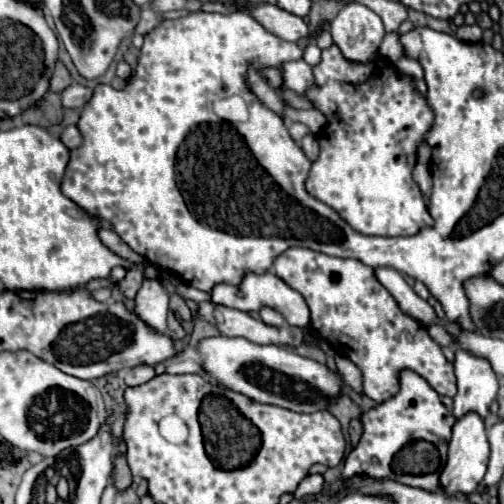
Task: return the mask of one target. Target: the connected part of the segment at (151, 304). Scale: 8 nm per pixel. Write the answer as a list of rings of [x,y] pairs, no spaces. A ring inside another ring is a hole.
[[[143,280],[135,296],[133,312],[145,320],[151,328],[165,332],[167,330],[167,310],[169,310],[169,292],[161,280]]]

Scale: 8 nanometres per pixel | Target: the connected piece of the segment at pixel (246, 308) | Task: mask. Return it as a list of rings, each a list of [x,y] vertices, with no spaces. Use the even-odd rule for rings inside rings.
[[[247,272],[241,280],[241,284],[233,286],[233,284],[217,284],[211,290],[211,302],[213,304],[221,304],[221,306],[229,306],[235,310],[243,310],[243,312],[259,312],[263,306],[269,306],[277,312],[281,312],[287,320],[287,324],[291,326],[299,326],[299,328],[307,328],[309,324],[309,308],[305,298],[295,292],[291,286],[287,286],[283,280],[279,280],[279,276],[275,276],[273,272],[265,272],[265,274],[255,274],[255,272]]]

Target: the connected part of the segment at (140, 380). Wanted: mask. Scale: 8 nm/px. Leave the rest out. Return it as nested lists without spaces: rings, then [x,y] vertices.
[[[137,366],[137,368],[127,370],[123,376],[125,376],[125,378],[123,378],[125,384],[133,388],[133,386],[141,386],[141,384],[149,382],[149,380],[155,376],[155,372],[153,372],[151,366]]]

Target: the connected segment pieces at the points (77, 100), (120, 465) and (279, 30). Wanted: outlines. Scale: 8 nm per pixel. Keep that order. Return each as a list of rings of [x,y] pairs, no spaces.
[[[73,84],[61,92],[61,100],[65,108],[83,108],[87,100],[91,100],[91,96],[93,96],[93,90],[81,84]]]
[[[119,454],[115,458],[115,470],[113,472],[115,472],[113,474],[113,480],[115,480],[115,488],[117,490],[123,490],[123,488],[129,488],[131,486],[131,472],[129,472],[125,454]]]
[[[259,4],[253,12],[253,18],[261,26],[265,26],[269,32],[273,32],[275,36],[289,40],[289,42],[297,42],[311,34],[309,24],[303,18],[289,14],[289,12],[277,8],[277,6],[271,6],[271,4]]]

